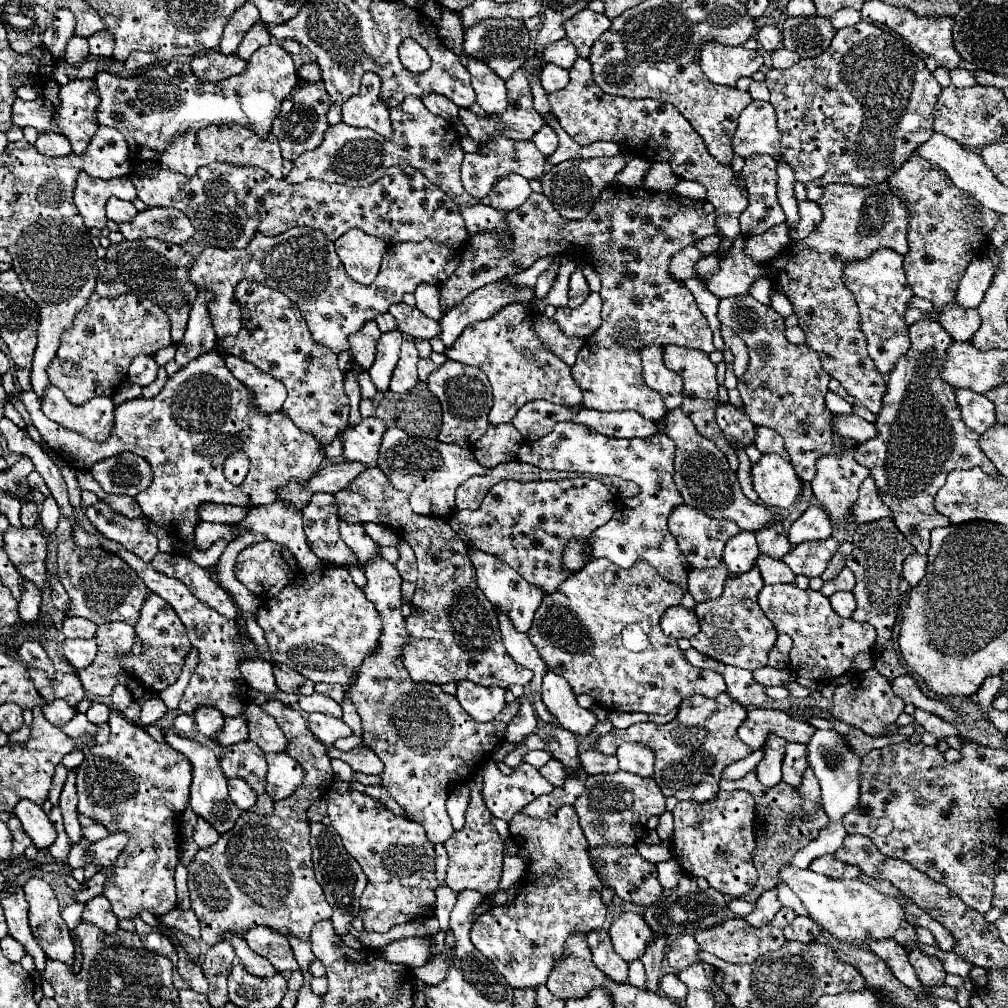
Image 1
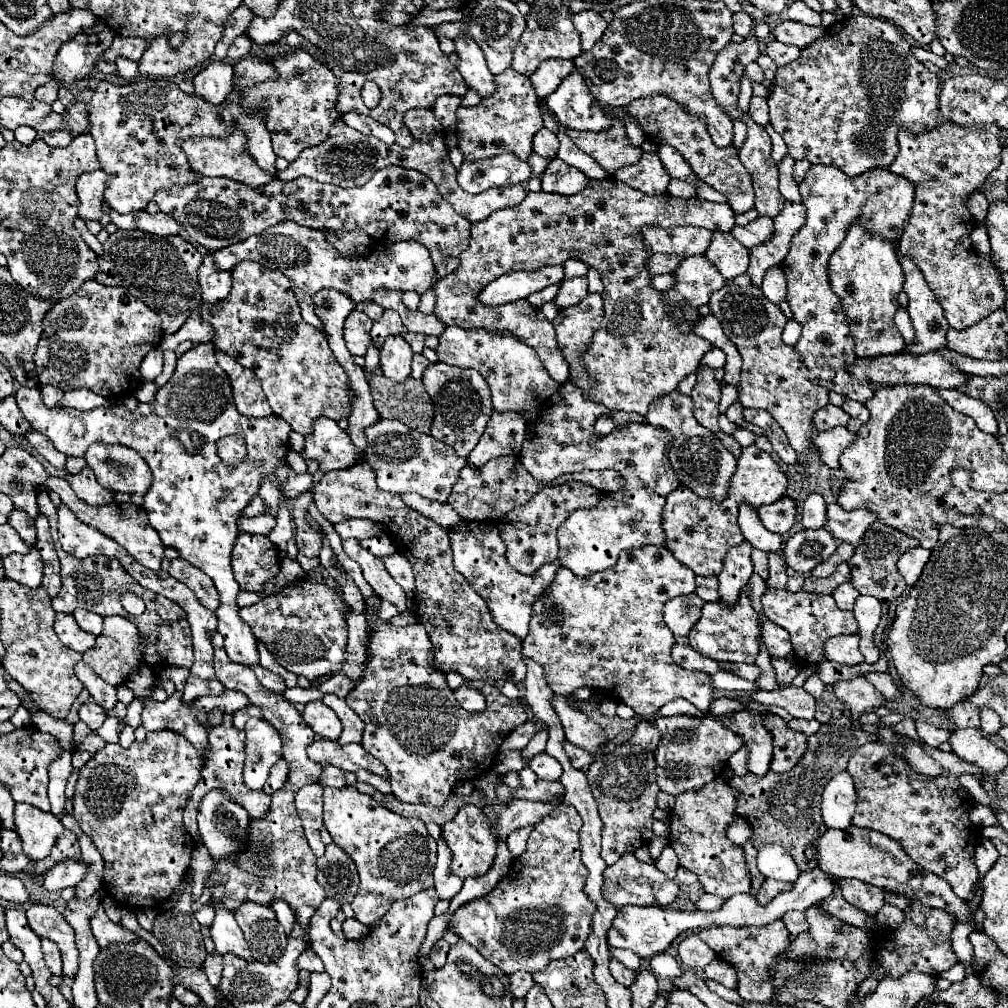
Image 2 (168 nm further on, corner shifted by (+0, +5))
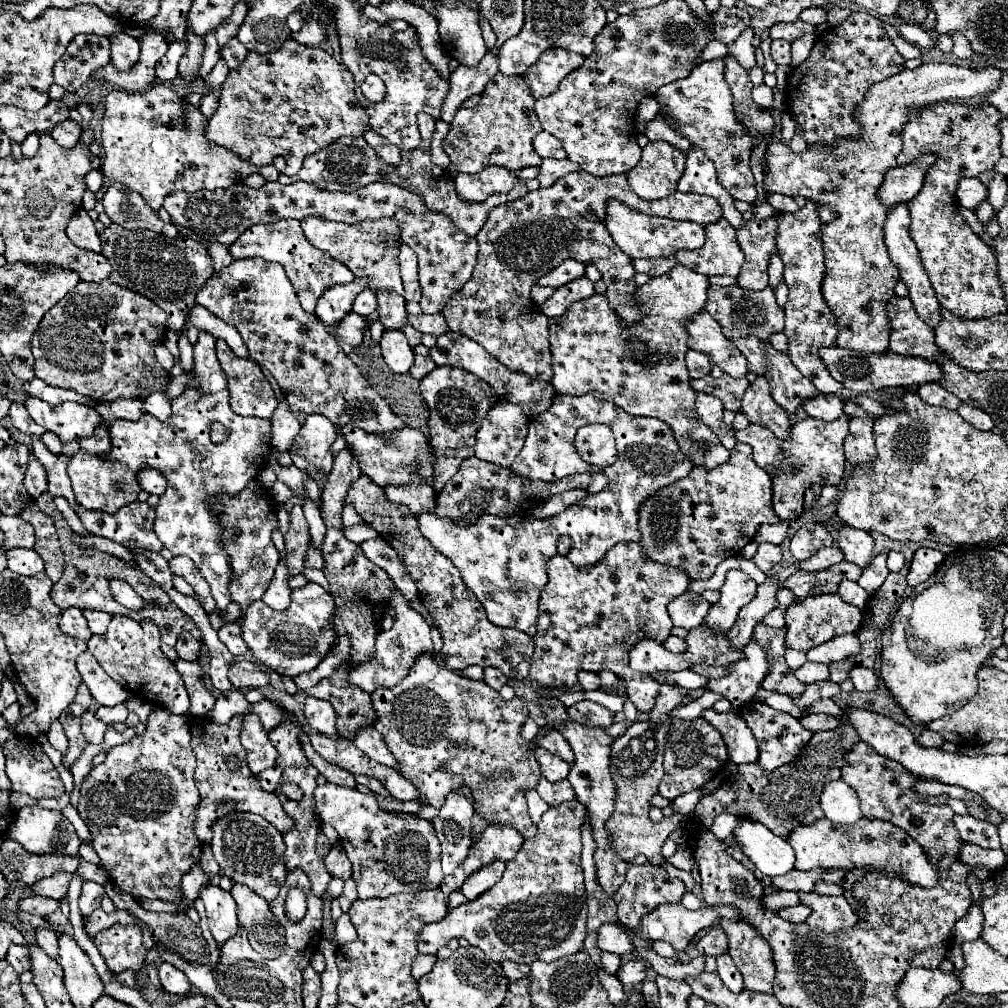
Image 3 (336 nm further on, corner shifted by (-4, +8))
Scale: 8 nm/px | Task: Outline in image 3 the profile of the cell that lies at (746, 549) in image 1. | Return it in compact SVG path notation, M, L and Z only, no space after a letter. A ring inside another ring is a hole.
M729 570L725 584L721 586L721 600L719 604L713 604L709 608L709 614L705 616L705 624L709 624L709 628L717 632L729 630L735 624L739 610L753 600L755 590L757 584L747 572Z

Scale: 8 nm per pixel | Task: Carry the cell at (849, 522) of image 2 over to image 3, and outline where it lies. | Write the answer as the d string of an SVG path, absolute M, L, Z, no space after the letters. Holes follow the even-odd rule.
M839 524L839 532L837 532L837 542L839 548L845 554L845 560L857 564L857 566L865 566L871 562L873 558L873 538L869 532L865 530L857 530L849 524Z

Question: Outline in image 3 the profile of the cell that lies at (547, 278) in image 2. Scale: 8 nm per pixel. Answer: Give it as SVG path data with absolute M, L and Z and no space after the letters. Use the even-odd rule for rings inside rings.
M565 260L561 262L557 268L553 268L551 272L547 272L545 276L539 276L539 280L535 282L537 286L551 286L551 288L559 288L575 278L581 278L585 274L585 264L577 262L577 260Z

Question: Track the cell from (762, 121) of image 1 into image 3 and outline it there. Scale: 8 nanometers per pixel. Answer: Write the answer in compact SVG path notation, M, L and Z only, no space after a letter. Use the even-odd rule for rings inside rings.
M761 84L761 86L755 86L753 88L753 100L755 104L759 104L761 108L771 108L771 102L773 102L773 90L767 86L767 84Z

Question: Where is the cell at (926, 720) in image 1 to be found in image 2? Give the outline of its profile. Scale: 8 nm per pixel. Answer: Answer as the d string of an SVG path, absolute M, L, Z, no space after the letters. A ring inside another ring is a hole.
M923 721L917 723L917 733L919 733L919 739L931 747L939 747L943 741L949 741L949 737L951 737L951 731L937 729L937 727L923 723Z

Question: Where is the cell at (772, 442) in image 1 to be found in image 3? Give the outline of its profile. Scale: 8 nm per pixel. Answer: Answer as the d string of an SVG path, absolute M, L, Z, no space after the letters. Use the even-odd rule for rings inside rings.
M757 378L745 392L741 412L751 424L761 424L769 428L777 438L789 440L791 420L785 410L771 398L769 384L765 378Z

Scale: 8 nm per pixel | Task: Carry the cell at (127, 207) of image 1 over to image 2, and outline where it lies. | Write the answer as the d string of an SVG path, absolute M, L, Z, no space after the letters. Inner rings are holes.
M267 57L241 59L235 65L233 91L221 107L213 107L203 99L185 95L169 79L145 79L127 85L99 81L97 91L89 101L89 133L93 135L97 145L97 159L101 163L101 169L107 173L105 201L109 203L109 207L119 213L139 211L153 201L153 195L159 189L171 185L185 187L191 183L199 183L203 175L195 173L189 167L189 159L187 155L183 155L181 149L181 143L191 137L221 139L239 129L249 141L249 147L245 147L245 151L253 157L253 161L265 173L277 173L277 157L273 155L269 131L265 131L265 123L261 123L261 113L257 113L257 119L245 119L245 115L241 115L241 109L237 107L237 95L241 95L245 87L253 87L253 83L273 79L273 75L275 71L273 65L269 65Z

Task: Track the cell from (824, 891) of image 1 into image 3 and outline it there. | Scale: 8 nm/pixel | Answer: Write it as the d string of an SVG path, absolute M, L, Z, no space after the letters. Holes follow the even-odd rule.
M743 820L735 828L733 836L739 842L741 850L765 876L785 876L795 868L795 856L793 848L789 848L789 842L775 836L763 824Z

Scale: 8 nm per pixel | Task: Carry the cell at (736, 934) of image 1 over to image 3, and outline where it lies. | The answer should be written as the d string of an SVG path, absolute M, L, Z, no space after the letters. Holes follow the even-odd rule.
M721 920L729 942L729 956L745 978L745 988L753 992L771 992L775 980L773 950L745 920Z

